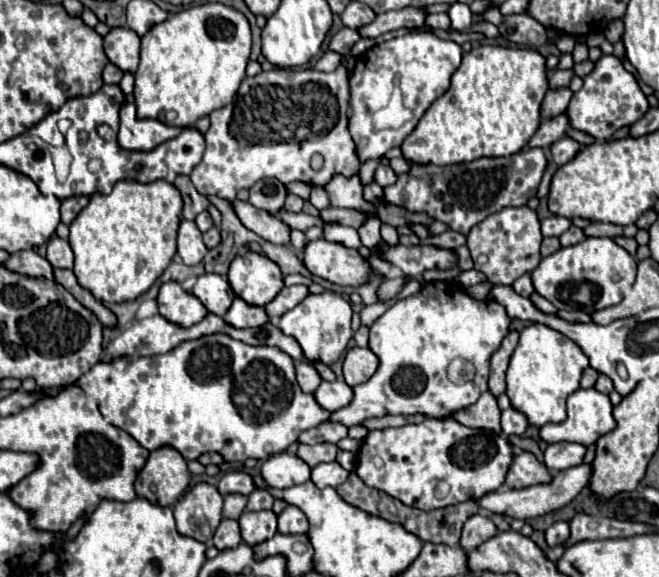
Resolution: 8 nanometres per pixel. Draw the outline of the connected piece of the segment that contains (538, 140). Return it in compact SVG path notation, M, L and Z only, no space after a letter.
M565 113L559 115L559 117L553 117L553 119L545 119L545 121L539 125L537 133L531 137L529 147L547 149L547 147L551 147L555 141L559 141L567 129L569 129L569 121L567 121Z

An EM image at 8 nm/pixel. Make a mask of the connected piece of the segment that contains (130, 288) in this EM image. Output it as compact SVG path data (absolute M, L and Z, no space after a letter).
M119 181L107 197L101 197L101 193L91 195L89 205L69 225L69 245L75 255L73 273L79 285L103 303L133 301L149 291L177 251L175 237L181 221L181 209L181 193L167 181L153 181L147 185L137 181Z

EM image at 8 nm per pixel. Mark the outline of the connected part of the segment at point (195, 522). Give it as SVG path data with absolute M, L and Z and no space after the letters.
M197 483L173 505L177 531L183 537L193 537L209 545L217 525L221 523L221 507L221 493L209 483Z

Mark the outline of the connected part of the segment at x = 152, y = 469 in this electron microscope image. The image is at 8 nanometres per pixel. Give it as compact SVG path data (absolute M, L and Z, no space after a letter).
M161 447L149 455L147 465L135 481L135 491L153 505L171 507L187 491L189 481L191 473L181 453Z

